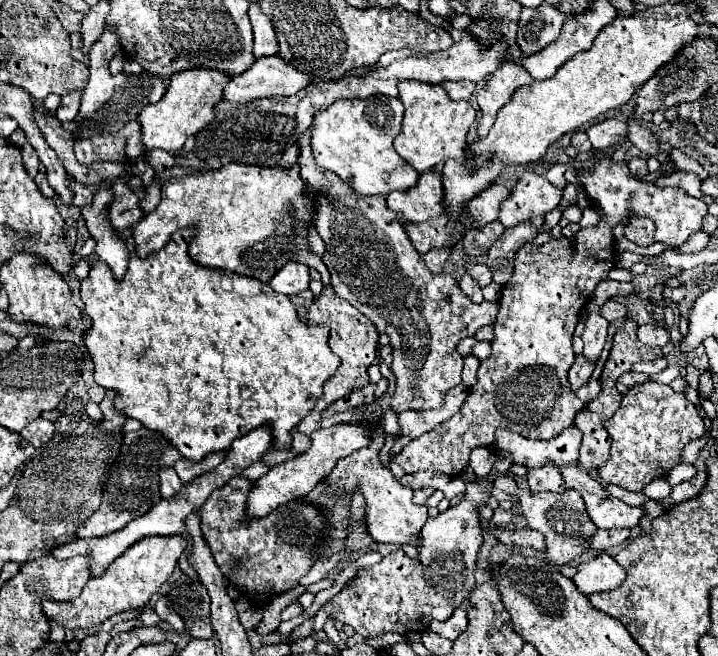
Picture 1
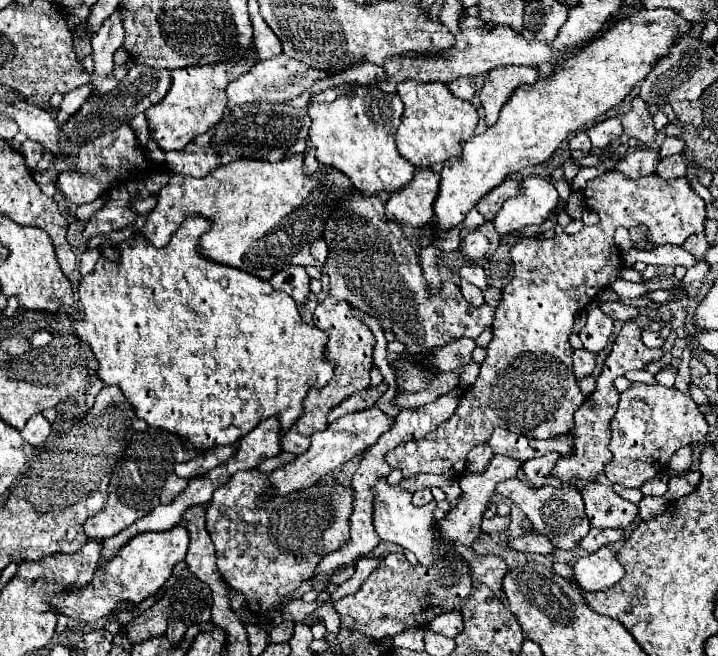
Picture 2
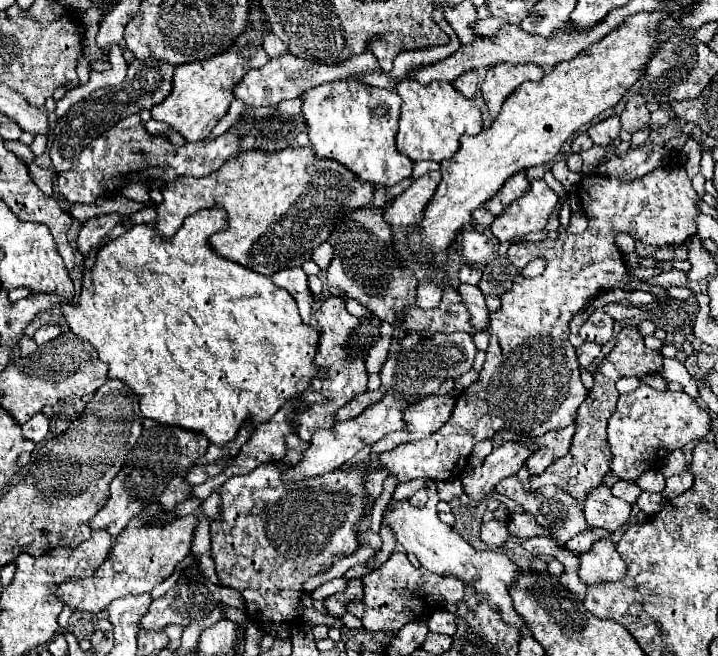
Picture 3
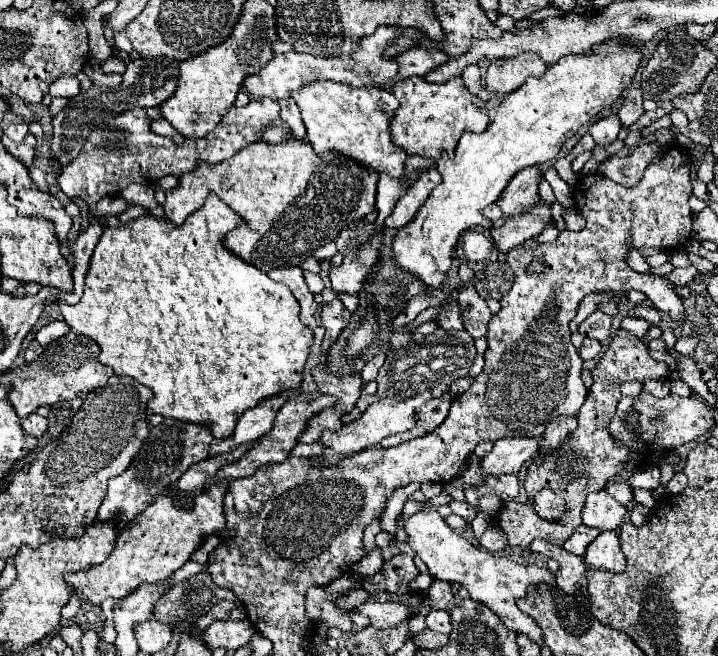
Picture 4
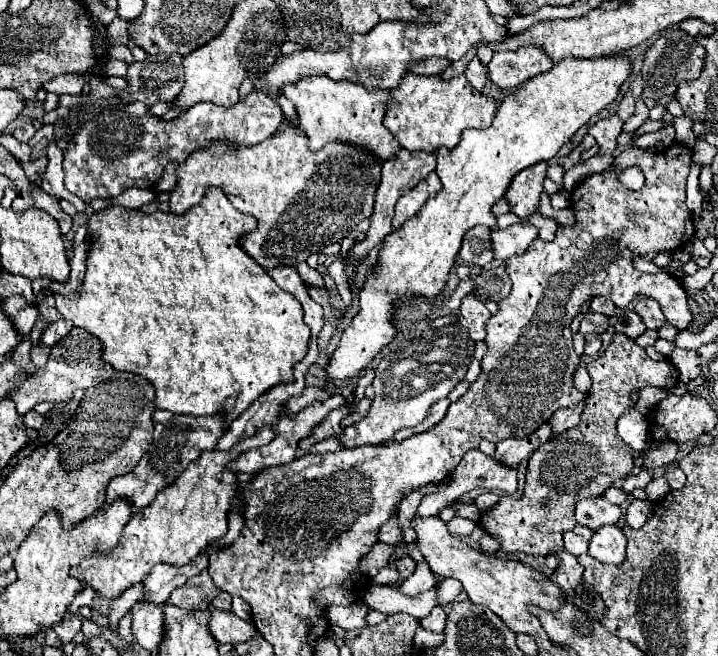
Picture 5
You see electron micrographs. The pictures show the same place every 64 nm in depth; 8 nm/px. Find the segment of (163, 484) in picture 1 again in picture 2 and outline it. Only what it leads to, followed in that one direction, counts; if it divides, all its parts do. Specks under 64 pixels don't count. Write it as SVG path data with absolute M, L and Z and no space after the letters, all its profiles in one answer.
M168 474L166 476L166 482L164 482L164 488L162 488L162 496L160 496L160 502L162 504L168 504L176 498L176 494L180 494L184 488L188 486L186 480L178 478L176 474Z

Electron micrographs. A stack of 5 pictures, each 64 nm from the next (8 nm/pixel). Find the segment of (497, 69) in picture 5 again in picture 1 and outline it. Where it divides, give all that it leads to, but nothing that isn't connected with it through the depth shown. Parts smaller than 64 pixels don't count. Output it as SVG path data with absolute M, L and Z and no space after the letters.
M504 62L476 92L476 102L482 110L482 120L478 124L478 138L486 136L488 128L494 124L498 110L510 102L514 90L522 84L530 84L532 78L526 70L514 62Z

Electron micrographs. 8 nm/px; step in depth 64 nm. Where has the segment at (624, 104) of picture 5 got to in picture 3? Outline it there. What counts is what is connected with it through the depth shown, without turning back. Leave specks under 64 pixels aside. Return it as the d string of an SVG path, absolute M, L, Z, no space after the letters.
M630 96L626 102L626 108L620 116L622 128L630 134L638 132L638 130L648 130L648 120L650 120L650 112L642 100L642 96Z

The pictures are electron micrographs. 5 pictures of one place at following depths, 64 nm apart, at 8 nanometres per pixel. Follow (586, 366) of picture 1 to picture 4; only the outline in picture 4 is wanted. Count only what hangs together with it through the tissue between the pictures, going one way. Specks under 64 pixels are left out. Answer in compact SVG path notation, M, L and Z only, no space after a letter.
M584 338L582 348L578 350L578 354L580 354L580 358L582 358L582 360L592 360L598 352L600 352L600 342L590 340L590 338Z

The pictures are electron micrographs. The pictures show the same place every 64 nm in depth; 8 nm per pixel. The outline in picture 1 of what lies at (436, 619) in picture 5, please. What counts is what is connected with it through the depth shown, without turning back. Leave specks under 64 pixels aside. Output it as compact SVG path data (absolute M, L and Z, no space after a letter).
M458 608L458 610L454 610L454 614L450 616L450 620L446 620L446 622L432 622L432 624L430 624L430 630L432 630L434 634L438 634L438 636L448 638L448 640L456 640L458 634L462 634L462 632L466 630L466 626L468 626L466 610Z

